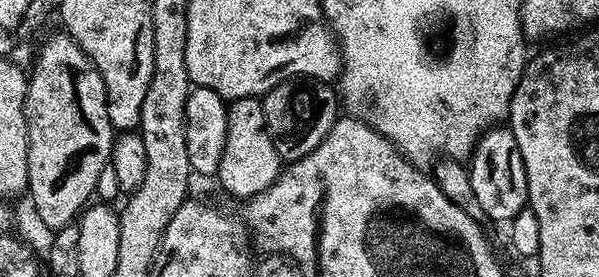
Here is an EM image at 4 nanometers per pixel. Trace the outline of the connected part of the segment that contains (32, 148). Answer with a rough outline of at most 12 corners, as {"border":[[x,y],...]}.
{"border":[[64,31],[26,82],[31,203],[70,226],[110,164],[106,86]]}

